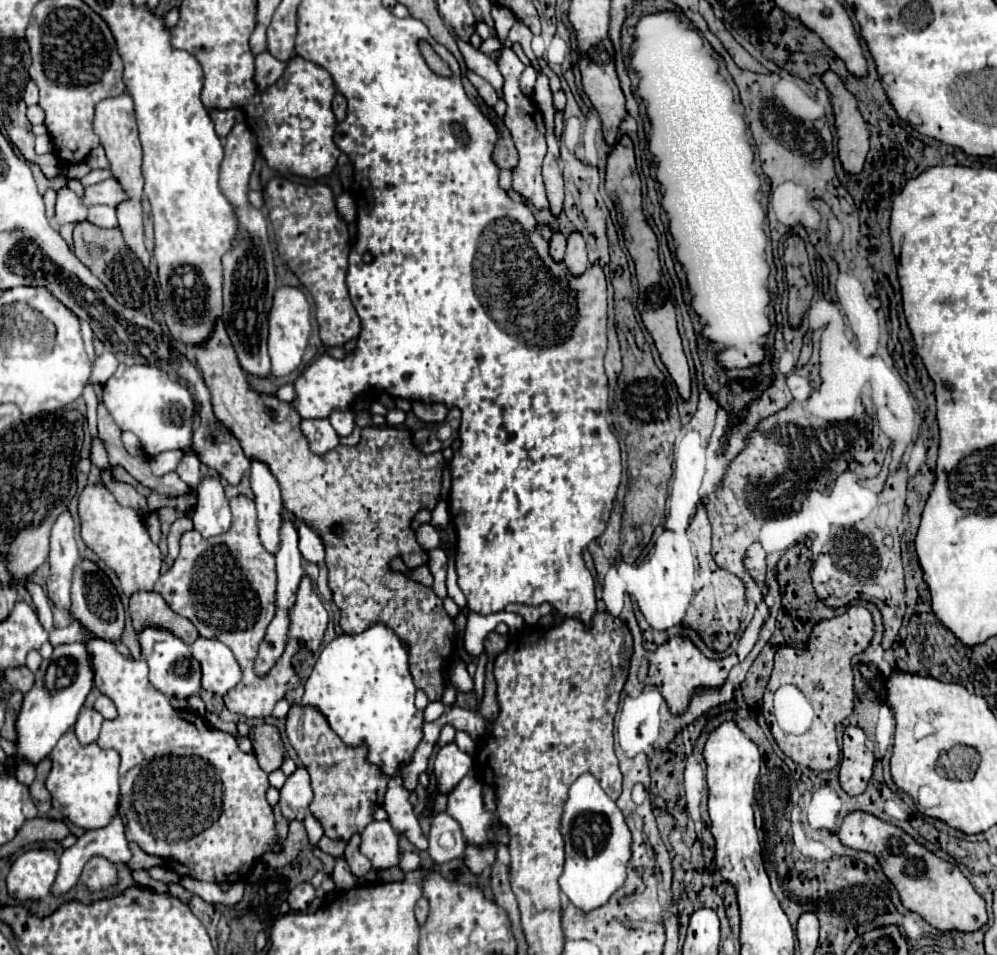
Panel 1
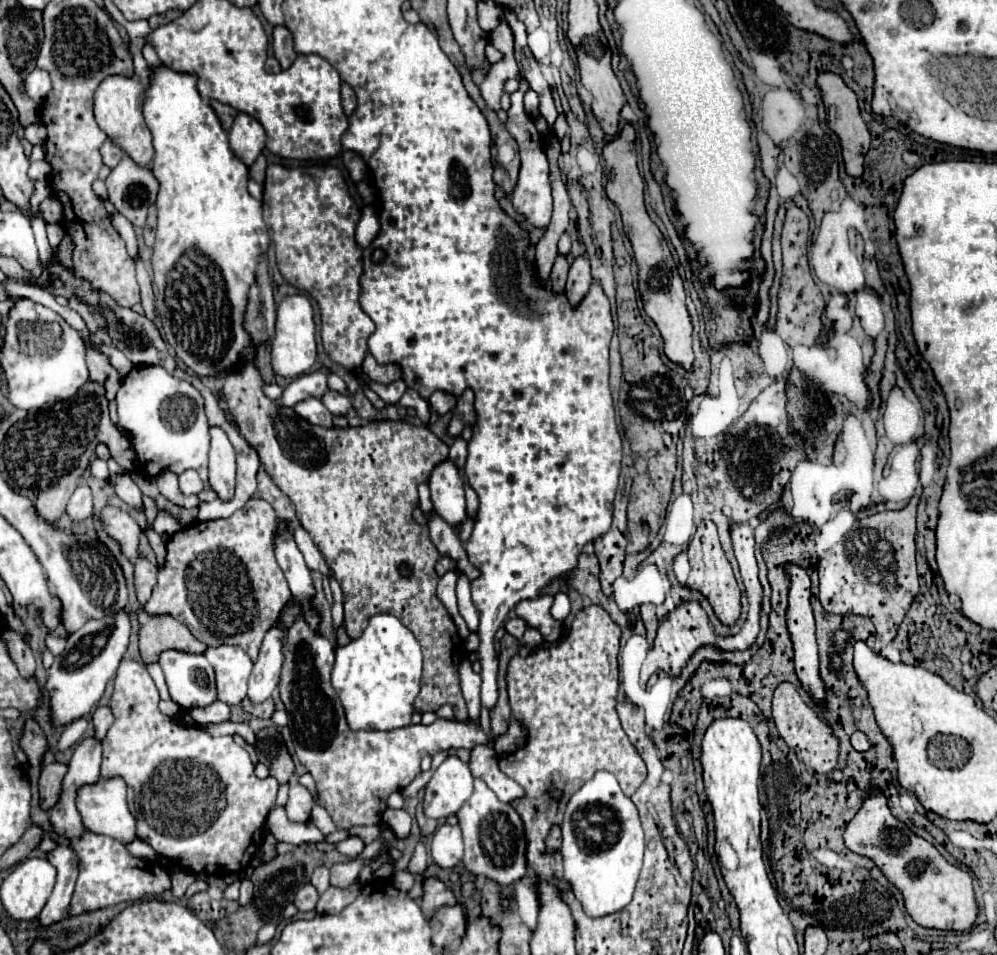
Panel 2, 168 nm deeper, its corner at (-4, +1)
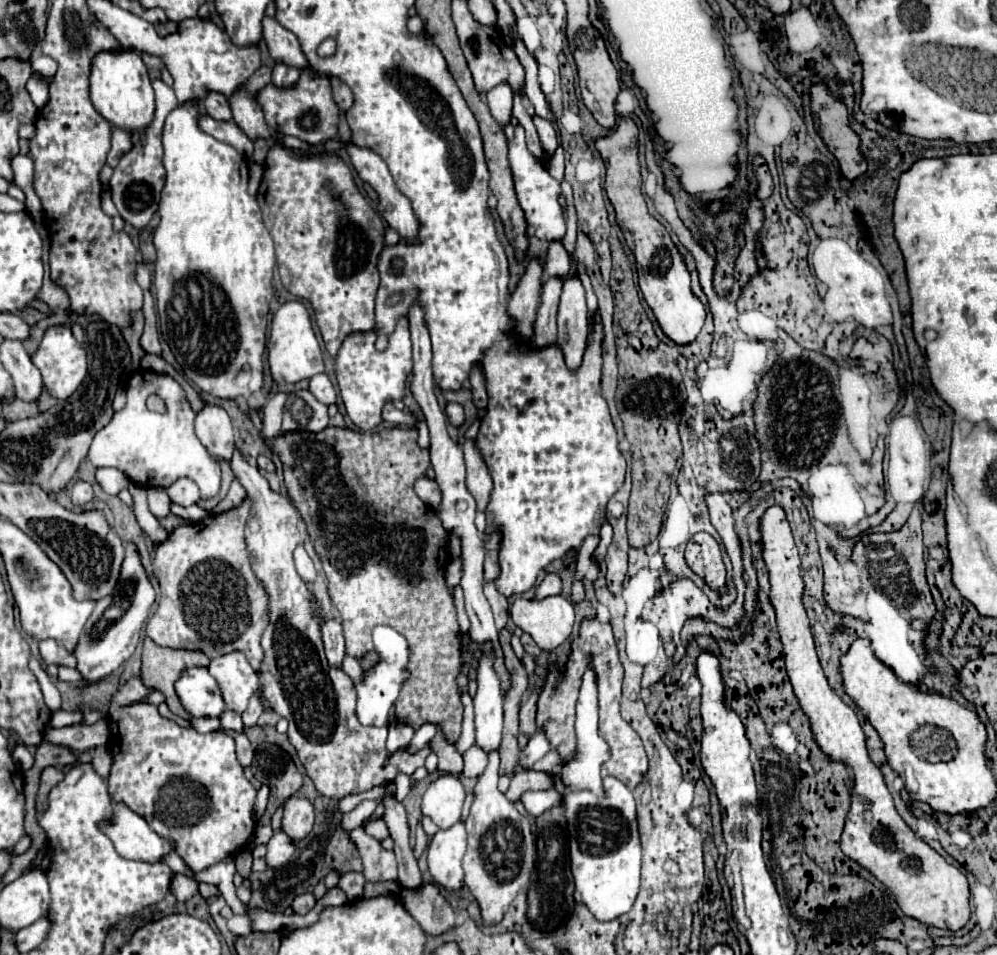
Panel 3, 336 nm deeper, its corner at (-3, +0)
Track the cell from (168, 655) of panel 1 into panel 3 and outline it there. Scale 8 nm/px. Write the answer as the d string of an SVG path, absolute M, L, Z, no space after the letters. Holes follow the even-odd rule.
M207 667L185 669L177 679L175 691L185 711L195 717L219 717L225 709L217 681Z

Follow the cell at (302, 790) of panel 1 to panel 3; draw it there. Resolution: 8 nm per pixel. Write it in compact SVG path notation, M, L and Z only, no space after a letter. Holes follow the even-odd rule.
M293 795L283 805L283 831L293 839L305 837L313 827L313 805L307 797Z

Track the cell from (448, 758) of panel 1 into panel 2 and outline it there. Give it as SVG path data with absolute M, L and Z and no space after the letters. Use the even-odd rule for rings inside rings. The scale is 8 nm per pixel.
M448 756L424 788L424 814L440 820L456 814L472 796L472 774L458 756Z

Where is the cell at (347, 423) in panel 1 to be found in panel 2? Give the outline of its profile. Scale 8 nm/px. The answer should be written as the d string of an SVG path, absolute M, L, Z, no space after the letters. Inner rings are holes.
M328 390L328 392L322 396L322 404L324 404L332 414L346 414L346 412L352 408L350 400L348 400L344 394L334 392L334 390Z

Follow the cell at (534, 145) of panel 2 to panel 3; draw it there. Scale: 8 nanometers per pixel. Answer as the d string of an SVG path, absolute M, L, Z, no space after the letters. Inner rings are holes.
M521 125L515 127L515 137L509 141L509 163L511 163L511 171L513 171L517 201L525 213L527 225L535 229L535 237L545 239L545 241L553 241L553 239L563 237L565 235L565 221L561 215L561 207L557 203L557 195L559 195L561 187L549 175L547 167L537 157L533 157L531 151L527 149L525 131Z

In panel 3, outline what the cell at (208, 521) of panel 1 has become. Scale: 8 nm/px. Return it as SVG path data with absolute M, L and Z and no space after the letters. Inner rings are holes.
M205 405L197 413L195 433L217 463L221 459L229 463L229 457L233 457L233 449L235 449L235 437L233 437L231 419L225 413L225 409Z

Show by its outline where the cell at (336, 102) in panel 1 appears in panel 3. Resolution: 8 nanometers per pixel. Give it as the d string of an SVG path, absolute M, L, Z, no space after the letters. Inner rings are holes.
M331 77L331 87L333 87L333 99L341 107L341 111L349 111L353 105L353 93L351 89L337 77Z

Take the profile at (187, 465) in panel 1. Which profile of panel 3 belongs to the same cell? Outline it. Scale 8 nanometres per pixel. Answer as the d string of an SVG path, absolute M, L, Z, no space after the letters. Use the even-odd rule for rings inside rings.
M181 477L177 479L169 489L167 489L169 497L173 503L179 503L183 507L189 507L193 503L197 503L201 497L199 497L199 489L195 485L195 481L189 481L187 477Z

